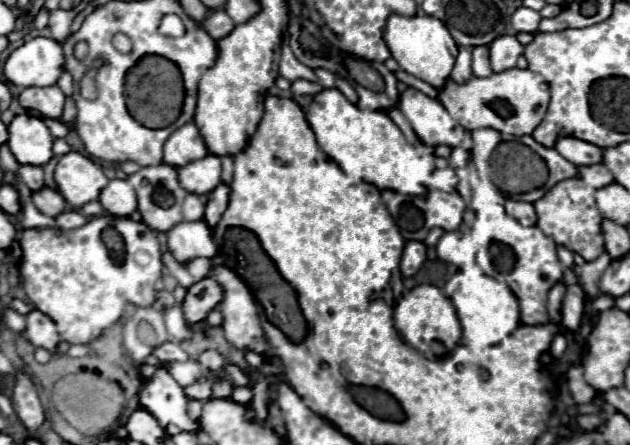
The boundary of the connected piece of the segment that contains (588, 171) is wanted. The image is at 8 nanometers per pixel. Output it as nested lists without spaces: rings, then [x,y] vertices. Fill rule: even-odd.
[[[597,163],[597,165],[581,165],[581,167],[577,167],[577,169],[579,169],[579,177],[581,177],[587,185],[591,185],[591,187],[595,187],[595,189],[605,187],[607,183],[613,181],[613,175],[611,175],[601,163]]]

